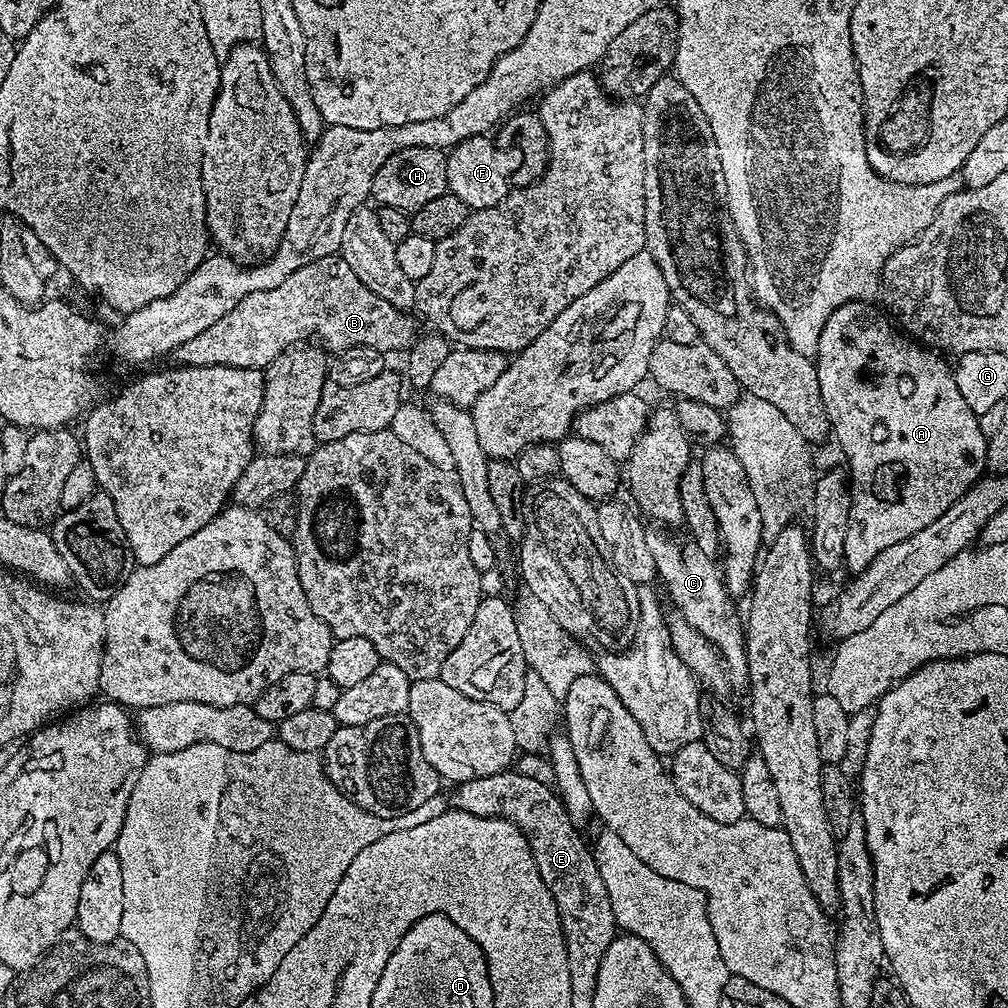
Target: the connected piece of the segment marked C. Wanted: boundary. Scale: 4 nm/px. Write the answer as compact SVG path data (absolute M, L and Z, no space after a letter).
M652 526L647 531L646 546L650 546L650 554L654 557L659 583L668 587L668 596L676 603L675 611L686 622L690 622L690 626L694 626L694 630L698 630L706 642L715 646L724 666L727 683L740 690L747 689L748 655L744 645L744 622L741 613L736 613L737 601L728 595L724 587L717 561L706 555L697 544L685 542L680 546L664 533L667 531L659 527Z

